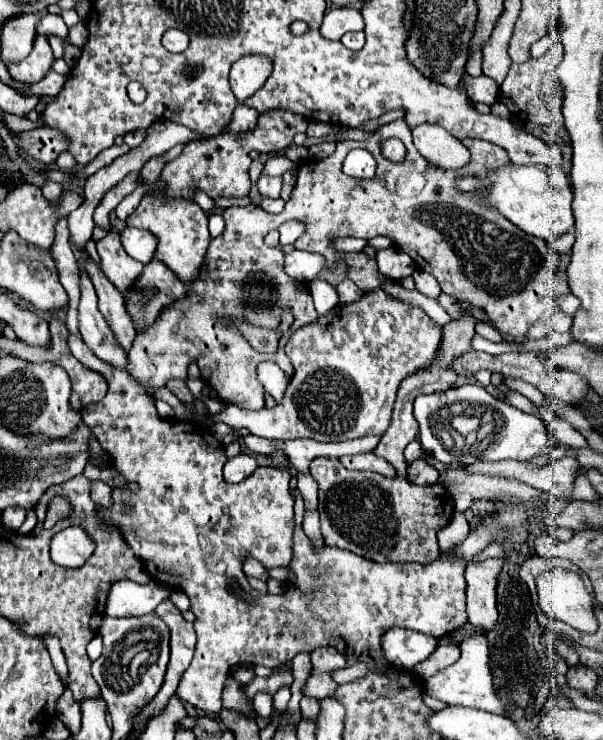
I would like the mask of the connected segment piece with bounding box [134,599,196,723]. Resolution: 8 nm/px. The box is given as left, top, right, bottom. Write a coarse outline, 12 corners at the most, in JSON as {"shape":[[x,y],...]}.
{"shape":[[166,599],[156,613],[170,627],[170,663],[158,695],[134,723],[160,715],[192,661],[196,633]]}

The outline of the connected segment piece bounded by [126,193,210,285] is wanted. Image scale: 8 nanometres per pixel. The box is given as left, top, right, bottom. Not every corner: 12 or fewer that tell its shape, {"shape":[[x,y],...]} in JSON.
{"shape":[[144,195],[128,227],[158,237],[156,259],[198,277],[208,215],[184,197]]}

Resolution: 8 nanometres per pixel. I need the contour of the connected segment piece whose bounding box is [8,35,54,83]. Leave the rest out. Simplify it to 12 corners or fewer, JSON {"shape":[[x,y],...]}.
{"shape":[[44,35],[34,39],[32,53],[10,63],[14,81],[36,83],[52,69],[54,55]]}

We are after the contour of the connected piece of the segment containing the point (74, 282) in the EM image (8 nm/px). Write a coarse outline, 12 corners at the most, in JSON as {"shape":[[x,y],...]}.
{"shape":[[66,217],[56,225],[52,255],[68,293],[68,331],[78,333],[78,265]]}

